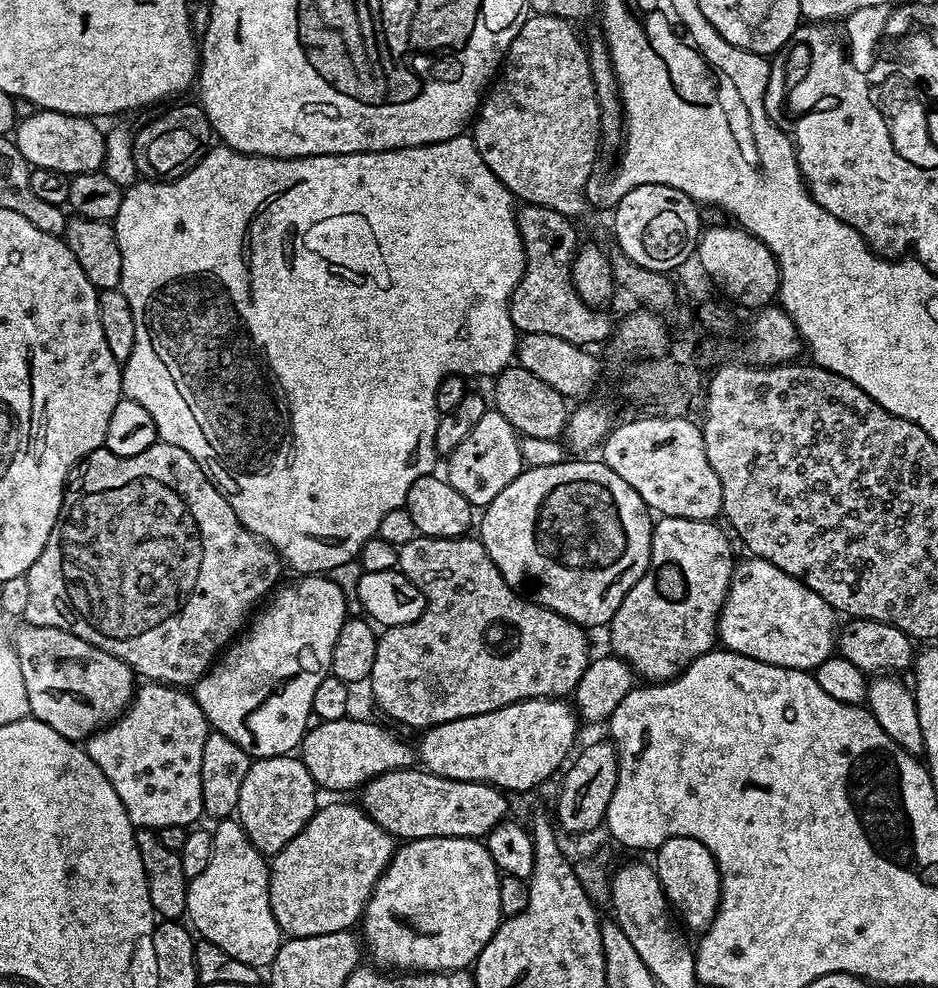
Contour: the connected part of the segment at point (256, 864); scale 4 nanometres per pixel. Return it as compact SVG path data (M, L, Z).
M224 818L217 828L211 829L212 853L210 863L202 874L191 877L188 881L187 919L192 919L191 927L205 940L214 942L214 946L222 946L230 958L238 958L238 962L246 962L246 966L254 966L261 970L267 969L276 961L276 955L282 943L282 933L274 914L270 910L270 890L268 877L270 864L265 853L260 852L250 842L246 830L240 825L239 819Z

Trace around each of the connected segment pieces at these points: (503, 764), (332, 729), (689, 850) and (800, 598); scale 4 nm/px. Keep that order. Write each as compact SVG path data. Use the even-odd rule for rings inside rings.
M545 698L514 702L486 714L435 724L421 735L424 737L420 740L420 748L418 744L418 760L427 771L442 778L493 784L508 794L528 792L565 767L566 761L573 755L572 743L576 740L576 724L578 725L577 713L567 699Z
M322 720L321 725L304 733L298 749L299 759L303 760L306 770L321 788L332 792L348 792L387 772L399 772L414 764L414 748L400 736L395 736L380 724L368 720Z
M679 836L661 844L655 849L654 856L658 882L662 882L662 890L671 911L679 917L682 924L684 919L685 929L693 928L696 934L703 933L704 929L712 925L716 912L720 909L720 871L710 850L706 850L698 838Z
M753 558L735 565L732 584L720 608L718 640L727 651L740 656L783 668L815 670L827 656L833 655L838 644L832 616L834 609L802 581L770 562Z

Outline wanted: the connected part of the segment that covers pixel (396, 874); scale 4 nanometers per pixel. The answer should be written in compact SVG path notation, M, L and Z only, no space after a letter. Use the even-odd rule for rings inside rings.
M435 836L401 843L364 908L362 940L367 955L369 952L384 970L450 972L471 969L502 919L498 906L501 875L487 847L476 838Z

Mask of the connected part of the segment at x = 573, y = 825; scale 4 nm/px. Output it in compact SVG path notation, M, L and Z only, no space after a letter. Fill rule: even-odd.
M608 742L588 744L581 750L580 757L578 756L579 752L571 761L572 769L570 769L570 764L567 771L563 773L564 785L560 788L560 801L556 804L556 812L554 811L559 827L563 831L565 828L568 834L592 831L605 823L610 798L614 794L614 786L620 769L615 747Z

